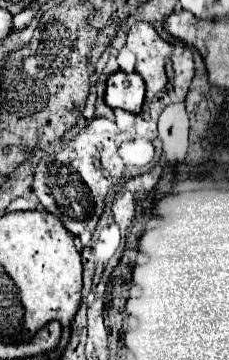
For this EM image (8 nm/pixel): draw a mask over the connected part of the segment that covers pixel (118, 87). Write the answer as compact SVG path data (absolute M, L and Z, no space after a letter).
M114 72L106 80L106 104L110 108L122 108L138 114L144 104L144 80L140 74Z

